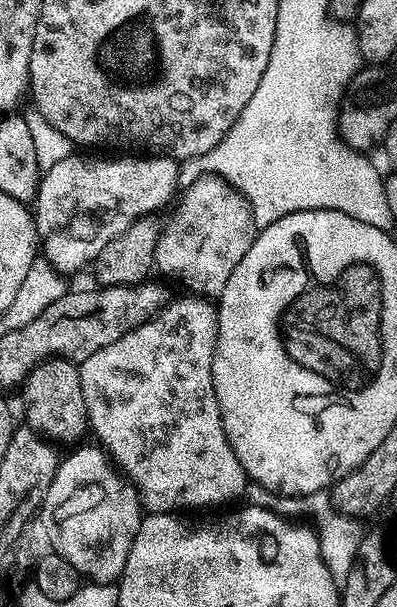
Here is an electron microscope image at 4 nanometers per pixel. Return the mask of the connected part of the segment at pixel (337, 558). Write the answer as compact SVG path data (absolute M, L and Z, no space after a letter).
M257 484L257 491L246 491L245 499L252 507L265 508L290 521L298 520L299 517L311 517L320 555L323 557L324 564L327 565L328 572L331 573L337 586L340 587L346 583L346 578L354 567L354 561L357 560L359 545L366 540L367 535L362 527L364 524L360 520L350 515L339 514L335 510L332 496L326 490L313 491L305 495L279 495Z

